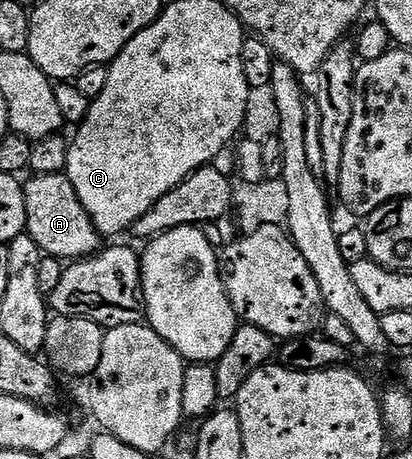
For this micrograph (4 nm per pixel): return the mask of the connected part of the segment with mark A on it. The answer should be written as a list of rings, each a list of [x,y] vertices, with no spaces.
[[[65,174],[31,175],[25,181],[26,190],[26,232],[48,256],[63,262],[77,262],[93,256],[103,247],[103,237],[98,235],[88,210],[78,201],[76,190]]]

